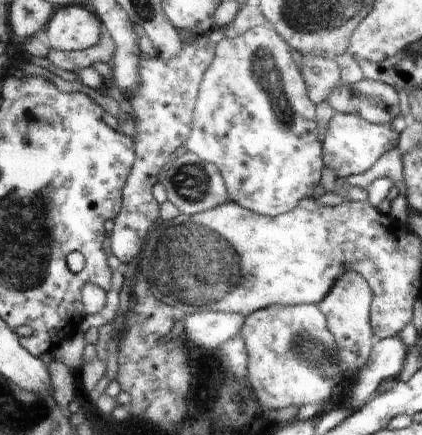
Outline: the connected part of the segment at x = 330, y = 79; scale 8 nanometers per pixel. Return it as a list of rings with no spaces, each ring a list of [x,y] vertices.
[[[303,56],[301,74],[310,100],[320,104],[328,100],[328,94],[342,84],[340,68],[336,61],[323,56]]]

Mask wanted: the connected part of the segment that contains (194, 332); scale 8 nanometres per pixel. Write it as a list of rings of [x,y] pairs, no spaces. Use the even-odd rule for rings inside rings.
[[[220,311],[198,312],[184,318],[186,336],[192,338],[198,346],[218,348],[228,338],[238,335],[238,330],[244,324],[242,314],[225,313]]]

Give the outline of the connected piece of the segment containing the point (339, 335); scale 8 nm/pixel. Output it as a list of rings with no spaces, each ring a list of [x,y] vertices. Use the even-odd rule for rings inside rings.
[[[346,270],[344,276],[336,278],[330,292],[317,304],[318,310],[324,314],[327,328],[334,336],[336,351],[341,364],[344,365],[342,374],[350,376],[356,374],[363,366],[375,341],[370,324],[370,307],[372,302],[372,290],[368,282],[352,270]]]

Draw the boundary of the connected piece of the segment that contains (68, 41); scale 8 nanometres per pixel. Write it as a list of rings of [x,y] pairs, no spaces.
[[[80,4],[56,7],[45,28],[50,48],[59,51],[81,51],[98,45],[102,26],[95,14]]]

